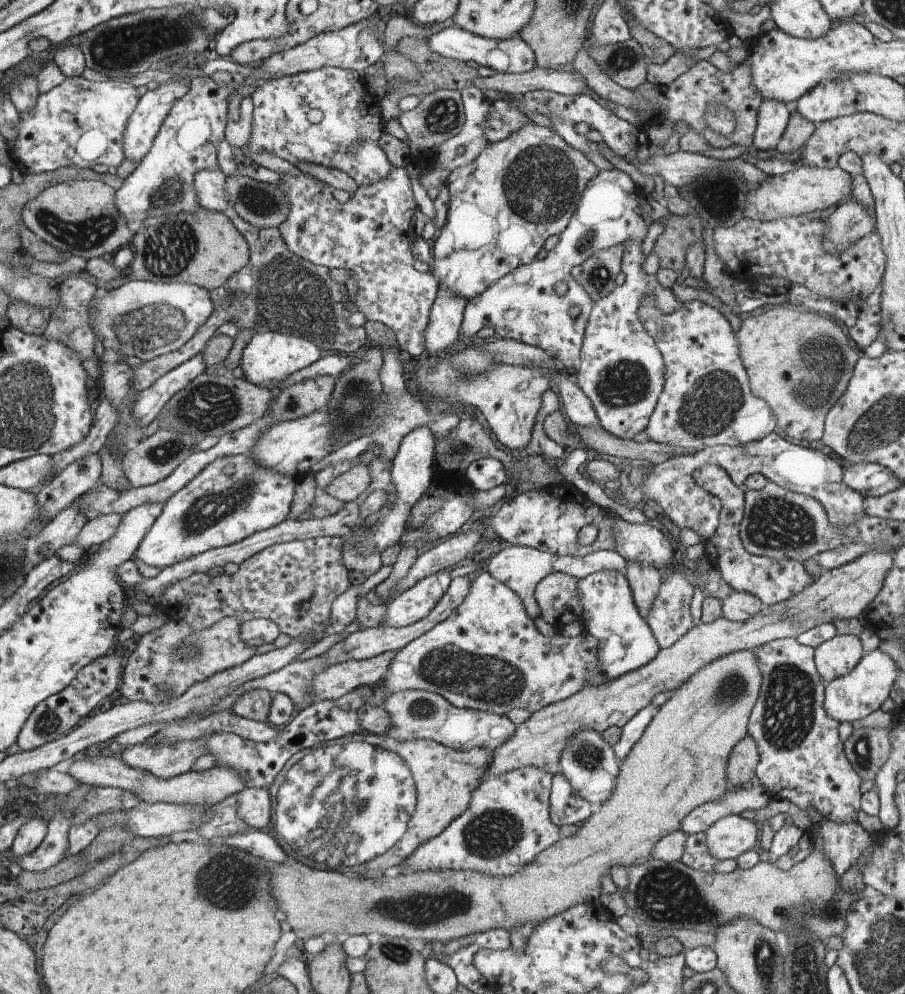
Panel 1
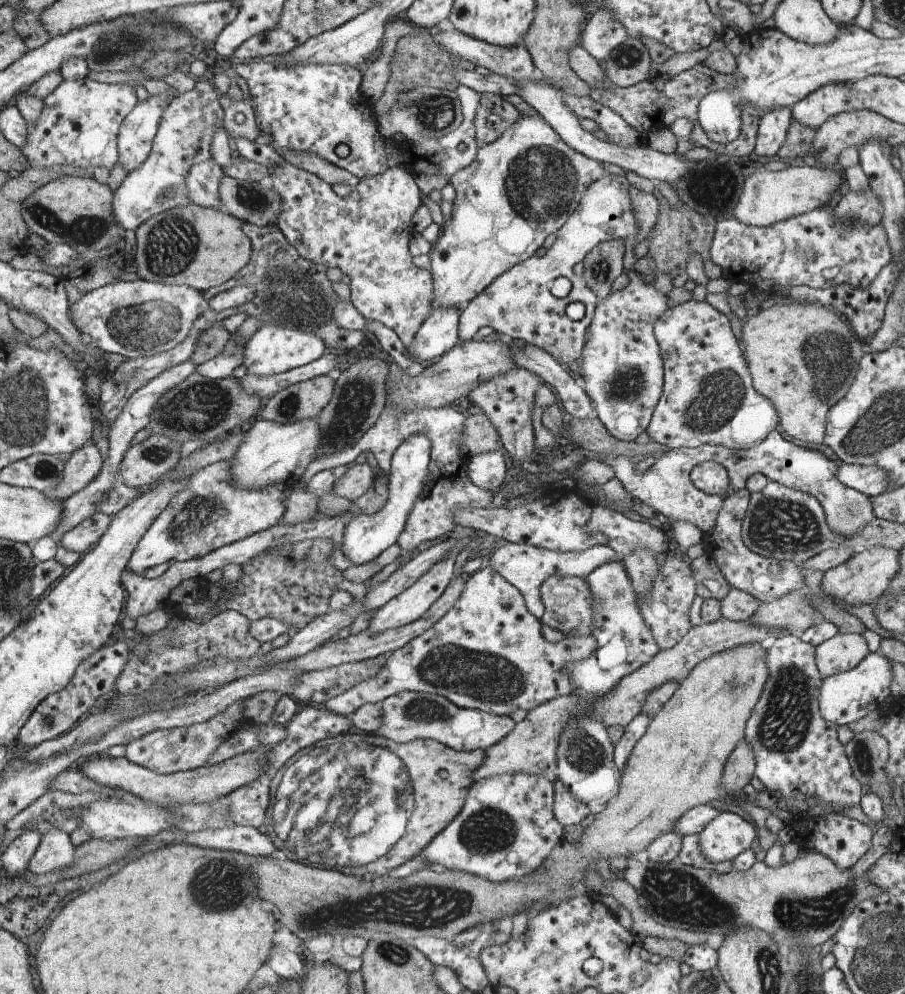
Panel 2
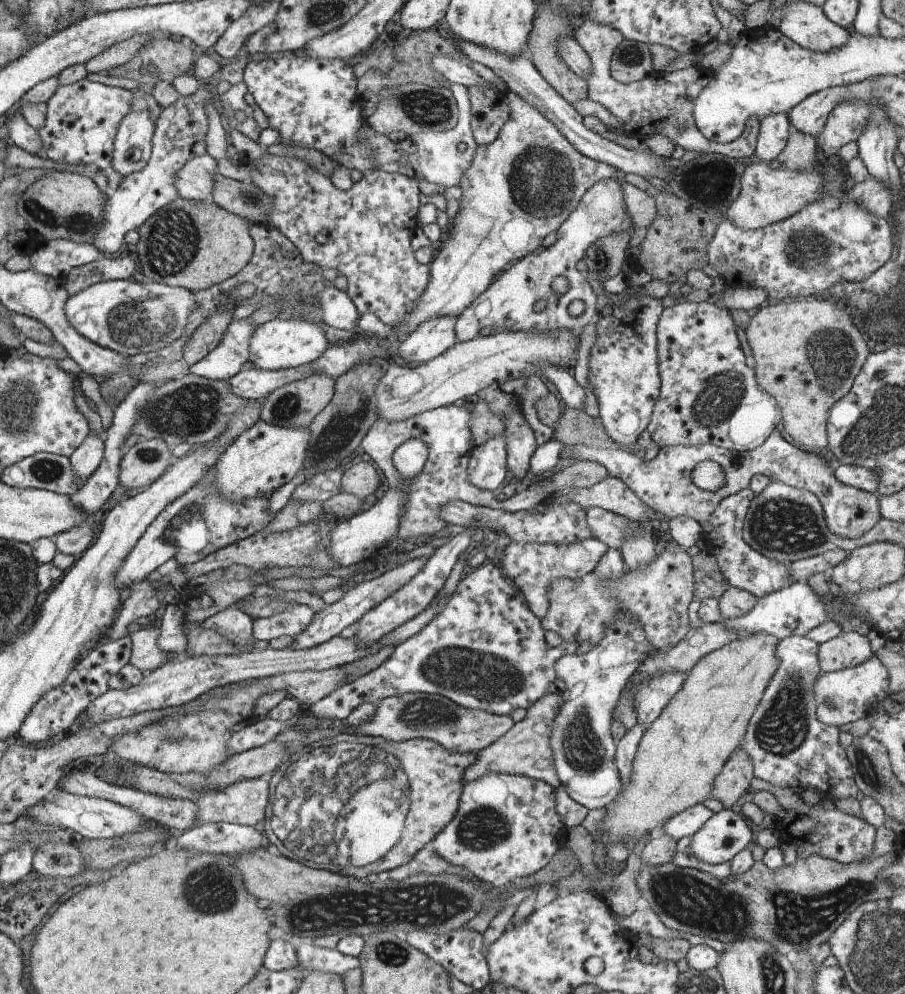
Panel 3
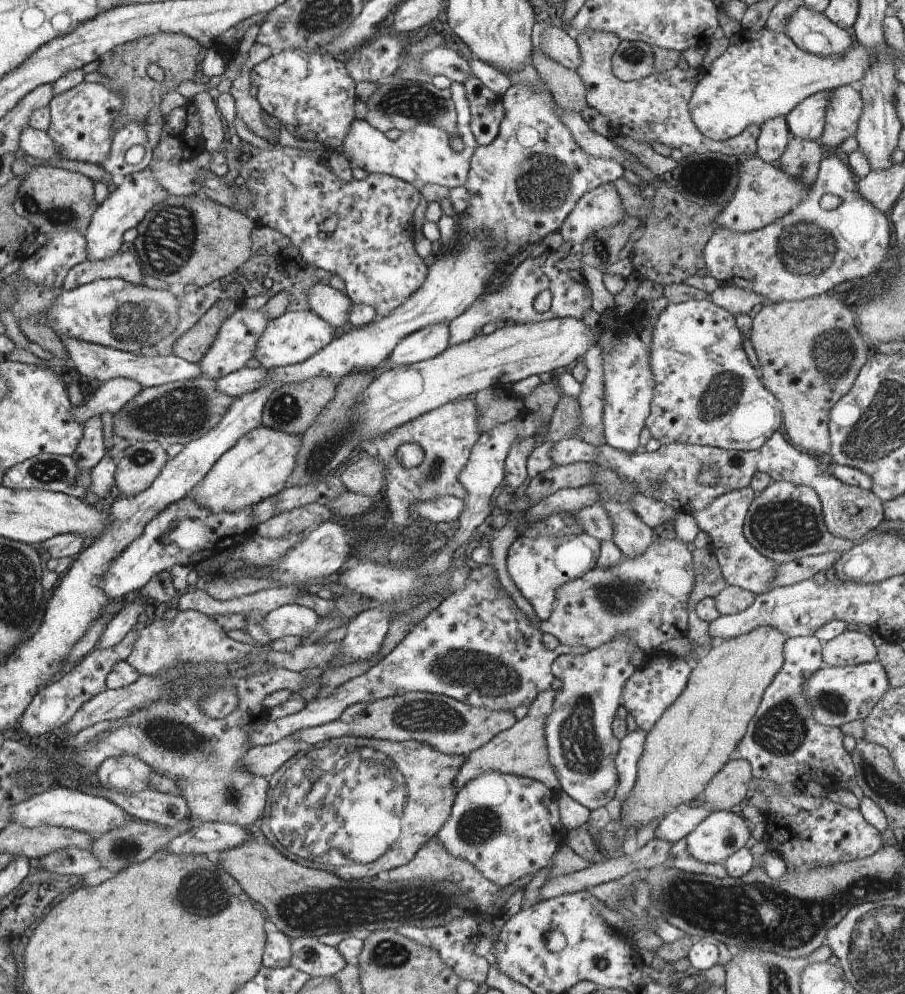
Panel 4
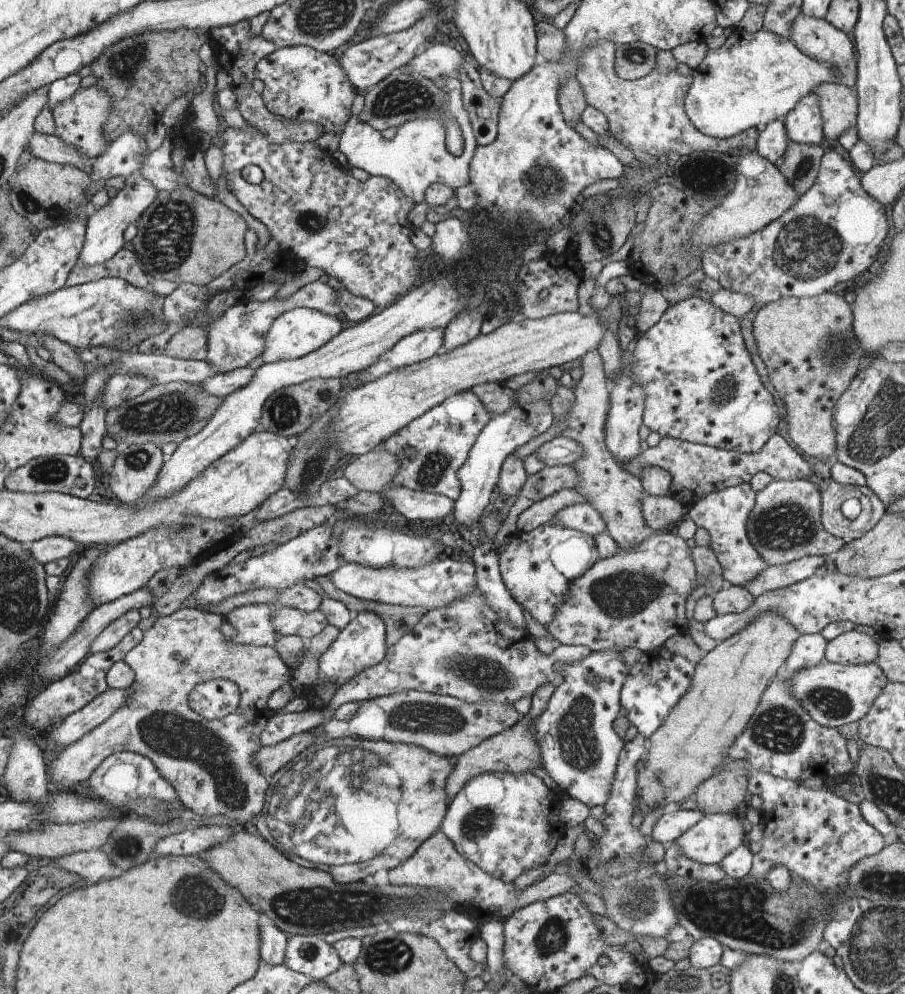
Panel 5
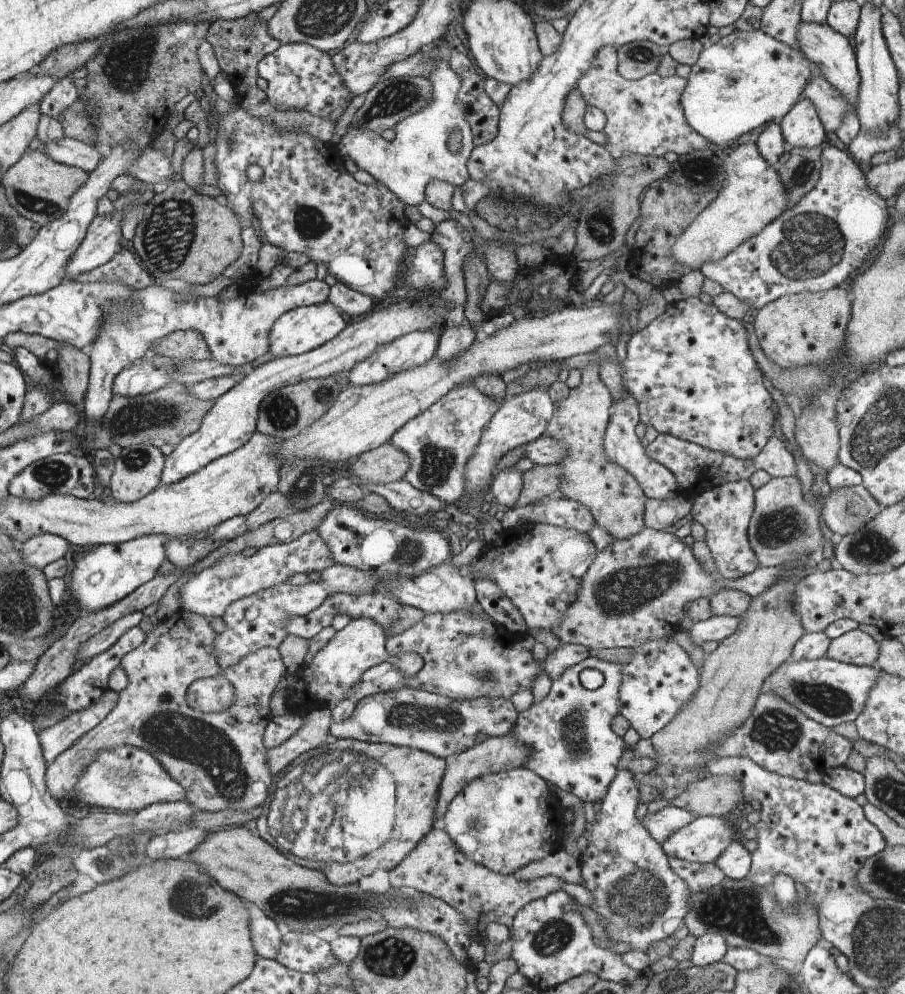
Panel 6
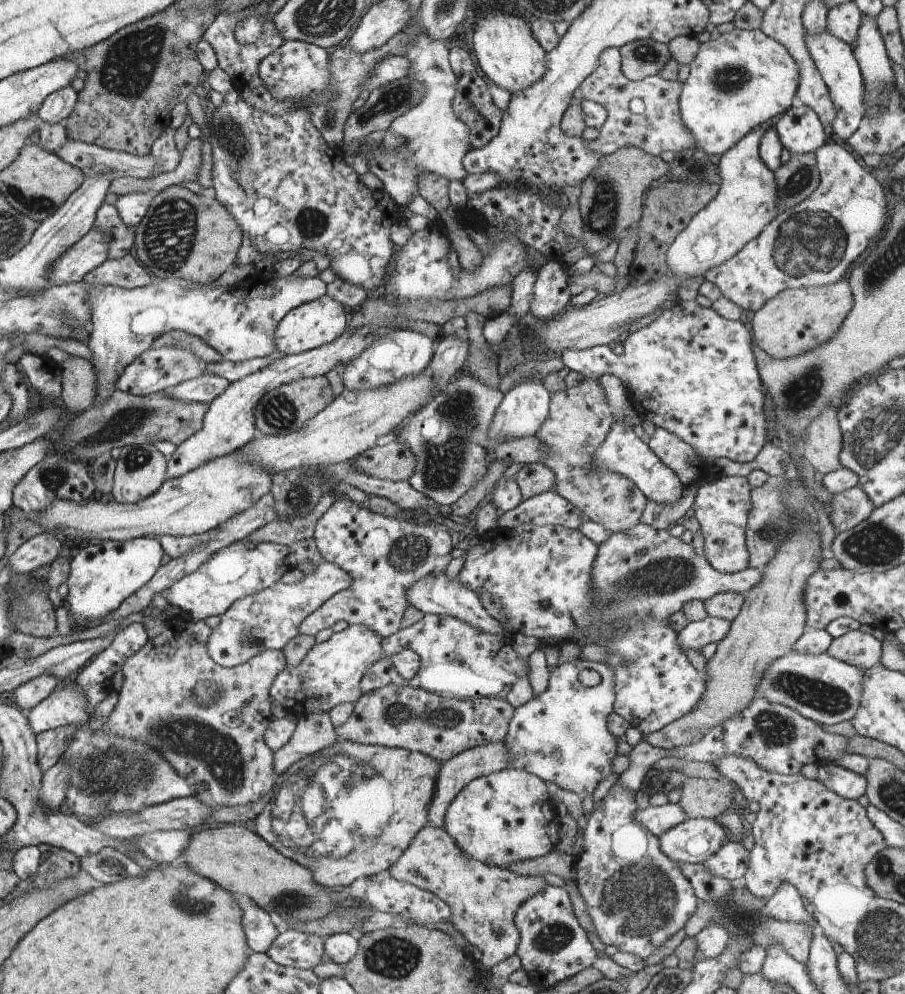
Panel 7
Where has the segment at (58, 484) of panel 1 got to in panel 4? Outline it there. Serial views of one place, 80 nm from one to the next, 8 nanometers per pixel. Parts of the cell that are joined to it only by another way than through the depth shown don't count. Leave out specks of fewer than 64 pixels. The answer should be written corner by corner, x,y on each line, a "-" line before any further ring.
90,417
83,424
84,436
77,446
77,452
71,457
83,470
92,470
107,453
104,446
104,433
102,433
102,420
100,417

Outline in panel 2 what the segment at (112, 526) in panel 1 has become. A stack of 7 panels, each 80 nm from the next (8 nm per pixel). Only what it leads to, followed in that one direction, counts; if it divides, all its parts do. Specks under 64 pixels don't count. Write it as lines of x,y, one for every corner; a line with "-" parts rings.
100,511
83,520
76,528
61,536
61,544
66,550
86,553
93,548
109,530
113,516

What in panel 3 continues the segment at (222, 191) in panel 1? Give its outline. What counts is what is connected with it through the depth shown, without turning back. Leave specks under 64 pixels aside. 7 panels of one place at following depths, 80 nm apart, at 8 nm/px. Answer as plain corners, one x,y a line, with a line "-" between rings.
208,154
190,159
177,174
180,198
211,202
217,168
217,160

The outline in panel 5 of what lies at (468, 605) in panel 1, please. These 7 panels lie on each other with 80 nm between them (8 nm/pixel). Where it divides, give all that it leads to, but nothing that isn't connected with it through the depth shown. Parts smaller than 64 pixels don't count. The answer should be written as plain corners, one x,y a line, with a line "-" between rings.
475,584
471,593
458,597
442,608
430,609
410,632
388,649
388,654
386,654
384,660
368,669
361,670
356,677
345,682
336,690
334,697
326,706
320,709
311,706
302,712
275,714
270,718
269,724
265,726
265,730
260,736
260,742
262,746
269,747
289,739
295,734
305,733
317,728
320,724
334,718
335,710
340,709
346,703
361,703
376,697
385,697
409,690
448,695
469,703
492,701
493,703
513,706
521,698
532,698
539,686
545,684
560,686
563,678
556,668
558,662
564,665
573,663
586,658
592,651
584,645
560,645
551,653
543,653
538,650
535,638
526,628
520,630
520,634
525,635
520,640
516,640
516,637
510,638
508,636
508,630
512,630
508,626
510,624
505,619
499,618
496,612
486,603
486,599

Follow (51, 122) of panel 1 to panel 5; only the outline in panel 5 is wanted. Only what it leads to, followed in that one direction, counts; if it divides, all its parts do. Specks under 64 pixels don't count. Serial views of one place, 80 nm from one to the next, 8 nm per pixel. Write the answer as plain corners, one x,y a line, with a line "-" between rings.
94,85
87,88
80,87
72,97
60,101
53,108
53,118
56,122
55,134
59,139
78,149
90,161
94,162
105,153
107,146
110,144
109,139
105,137
104,130
112,110
113,100
108,90

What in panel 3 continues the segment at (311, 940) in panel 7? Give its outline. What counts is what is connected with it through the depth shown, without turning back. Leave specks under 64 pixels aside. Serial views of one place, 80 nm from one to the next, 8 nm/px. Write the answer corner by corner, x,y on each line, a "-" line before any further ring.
314,944
301,945
296,951
299,964
308,970
319,970
343,975
346,971
358,969
359,957
342,954
337,948
327,949

